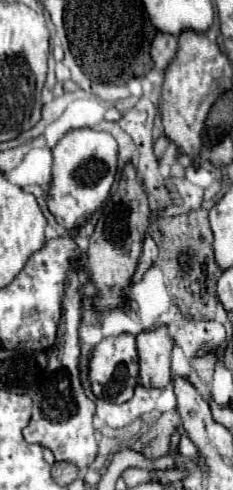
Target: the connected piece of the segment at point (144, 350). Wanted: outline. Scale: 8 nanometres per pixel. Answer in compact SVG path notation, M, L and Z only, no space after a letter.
M157 327L137 335L139 377L145 387L165 387L171 379L171 347L173 341L167 327Z

